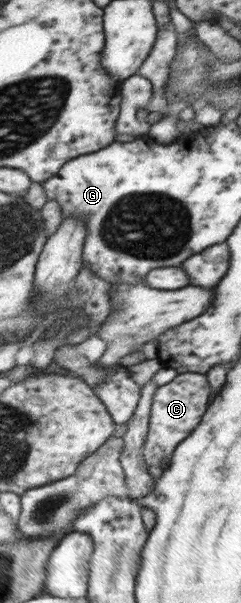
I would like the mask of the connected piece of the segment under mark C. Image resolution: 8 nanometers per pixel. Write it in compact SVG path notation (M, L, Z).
M181 373L167 383L156 389L153 403L150 409L150 420L148 423L148 435L144 442L143 457L147 466L169 465L173 451L177 445L187 438L199 425L203 414L207 411L209 397L211 397L211 386L206 374Z

